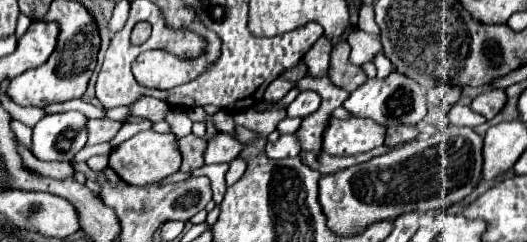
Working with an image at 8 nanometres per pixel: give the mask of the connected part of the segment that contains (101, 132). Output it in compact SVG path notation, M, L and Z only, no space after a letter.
M89 120L89 146L101 144L101 142L111 142L113 136L121 130L123 124L115 120Z

